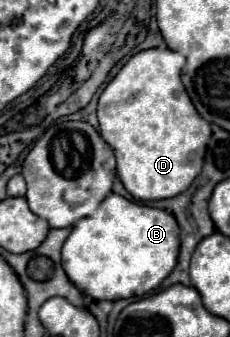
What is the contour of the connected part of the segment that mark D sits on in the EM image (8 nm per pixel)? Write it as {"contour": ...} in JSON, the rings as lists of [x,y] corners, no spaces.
{"contour":[[[168,47],[140,51],[130,57],[98,99],[100,135],[114,147],[118,177],[126,191],[140,201],[180,195],[204,163],[212,131],[210,123],[196,113],[180,81],[182,67],[184,55]]]}

